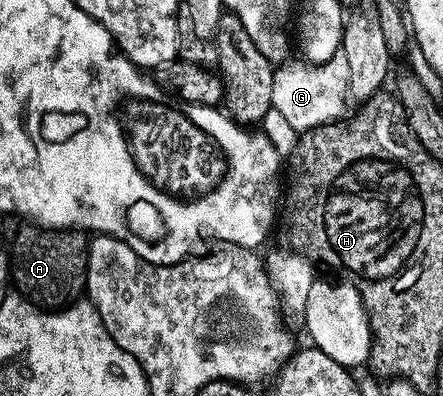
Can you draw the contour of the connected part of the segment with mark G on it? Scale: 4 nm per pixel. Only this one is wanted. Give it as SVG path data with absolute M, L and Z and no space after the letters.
M339 51L328 62L320 65L321 70L310 70L314 72L305 72L302 68L282 68L279 67L274 73L272 82L272 102L273 111L282 115L282 120L290 128L295 128L295 133L301 134L307 132L310 128L318 128L322 124L329 124L337 121L342 112L342 102L348 96L348 58Z

